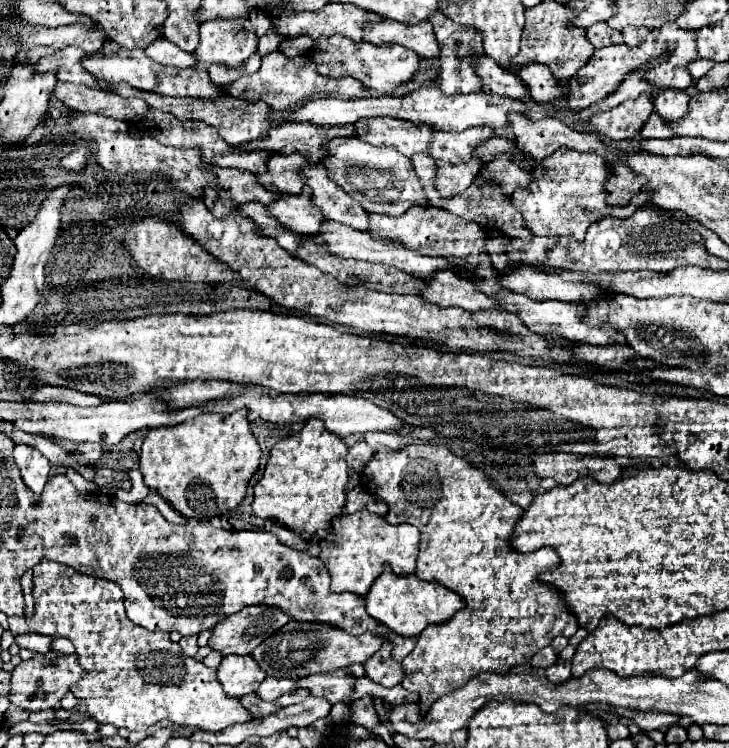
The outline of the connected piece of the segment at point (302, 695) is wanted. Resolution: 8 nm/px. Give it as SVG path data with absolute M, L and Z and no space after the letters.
M294 690L294 692L288 692L288 694L280 696L274 704L276 704L276 706L280 706L280 708L286 708L286 706L292 706L292 704L298 704L298 702L306 700L308 696L310 696L310 692L308 692L308 690Z

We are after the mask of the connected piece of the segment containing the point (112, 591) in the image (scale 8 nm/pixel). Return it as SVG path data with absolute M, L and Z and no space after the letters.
M42 560L34 568L34 612L30 616L12 616L10 618L10 632L14 636L34 632L34 634L48 634L52 638L68 638L78 654L78 664L84 670L84 676L72 684L70 692L80 700L76 710L56 710L56 718L68 720L76 712L88 712L100 724L114 724L116 728L128 730L148 730L158 720L172 720L182 726L196 726L200 730L218 732L238 722L252 720L248 712L240 706L238 698L226 696L222 684L216 678L216 670L196 662L194 658L186 656L176 642L168 638L168 632L150 632L138 624L132 624L124 612L124 594L116 582L108 582L104 578L84 576L70 566L60 562Z

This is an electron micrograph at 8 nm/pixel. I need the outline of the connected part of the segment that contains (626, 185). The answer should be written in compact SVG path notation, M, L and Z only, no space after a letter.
M620 162L608 164L608 180L604 184L610 206L628 206L630 200L646 186L646 178L632 172Z

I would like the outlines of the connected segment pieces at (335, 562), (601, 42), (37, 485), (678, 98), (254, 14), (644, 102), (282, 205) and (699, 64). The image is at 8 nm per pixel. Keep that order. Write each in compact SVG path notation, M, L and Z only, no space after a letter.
M360 510L348 516L338 516L332 522L332 532L320 540L320 560L330 572L332 592L354 592L358 596L366 596L372 582L380 576L382 564L390 564L392 572L398 576L414 574L418 542L420 534L414 526L392 526L382 516Z
M606 22L594 24L590 28L586 28L586 38L592 42L594 48L602 48L602 46L612 46L612 44L622 44L622 34L618 30L608 28Z
M18 444L14 448L12 458L14 458L16 466L20 468L20 476L22 476L24 484L34 494L40 494L44 484L50 478L50 462L48 462L48 458L42 456L36 448L30 448L30 446L24 446L24 444Z
M664 88L656 94L654 108L662 118L678 120L680 116L684 116L684 112L688 112L688 96L682 90Z
M252 10L249 14L249 20L254 28L258 39L264 35L271 25L271 18L261 10Z
M640 96L640 100L628 100L594 118L594 128L600 136L622 140L634 138L654 112L652 96Z
M304 186L300 194L284 194L278 200L274 200L268 206L268 214L276 218L276 222L282 228L298 234L316 232L316 228L320 228L320 220L324 220L320 212L312 208L312 196L308 192L308 186Z
M692 60L690 64L688 64L688 72L690 72L690 76L692 76L692 80L694 80L694 84L702 78L702 76L706 76L706 72L710 70L710 60Z

